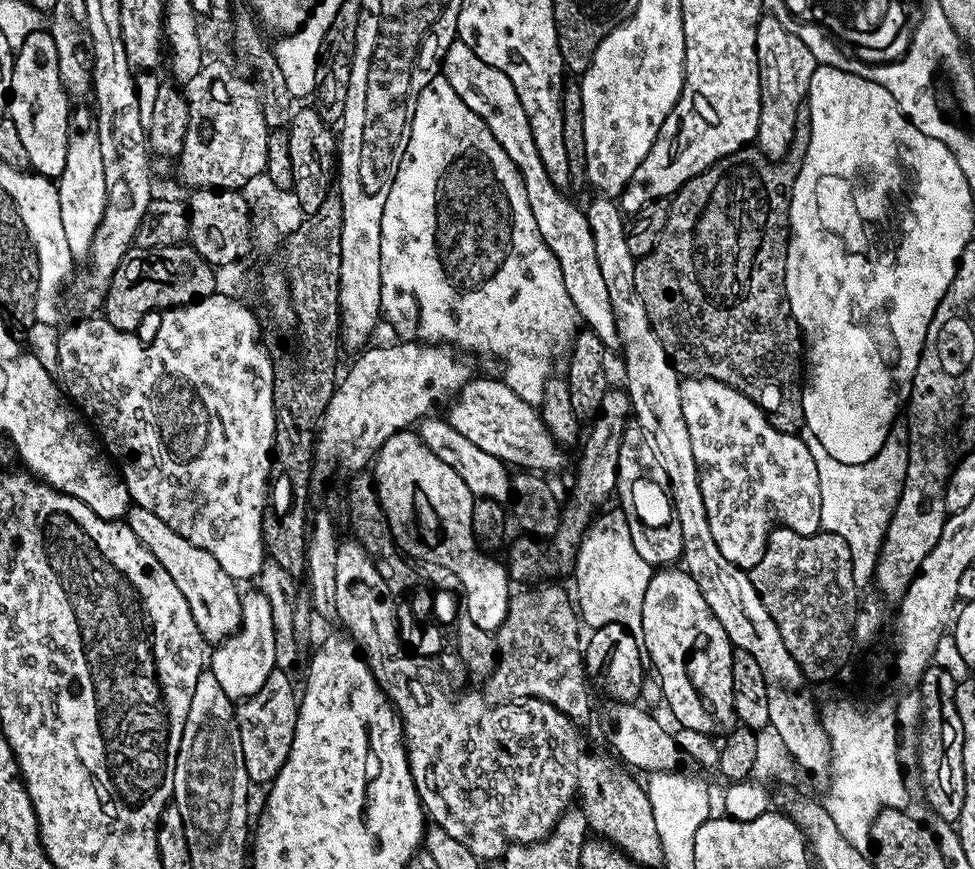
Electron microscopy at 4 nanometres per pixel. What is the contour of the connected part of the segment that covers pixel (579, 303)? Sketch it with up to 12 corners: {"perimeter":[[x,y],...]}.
{"perimeter":[[459,38],[442,75],[519,169],[577,315],[619,349],[587,211],[550,182],[510,78]]}

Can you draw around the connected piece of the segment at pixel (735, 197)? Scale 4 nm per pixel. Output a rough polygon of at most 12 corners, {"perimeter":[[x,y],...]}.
{"perimeter":[[749,146],[683,184],[634,286],[681,377],[799,433],[789,197]]}

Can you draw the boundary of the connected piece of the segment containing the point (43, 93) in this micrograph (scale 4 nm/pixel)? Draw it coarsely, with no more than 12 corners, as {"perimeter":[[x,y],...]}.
{"perimeter":[[39,28],[16,50],[8,118],[31,169],[59,179],[70,96]]}

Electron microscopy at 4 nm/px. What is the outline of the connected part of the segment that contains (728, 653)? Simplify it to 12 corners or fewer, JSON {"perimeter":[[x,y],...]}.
{"perimeter":[[653,571],[642,648],[680,728],[737,723],[732,649],[698,582]]}

